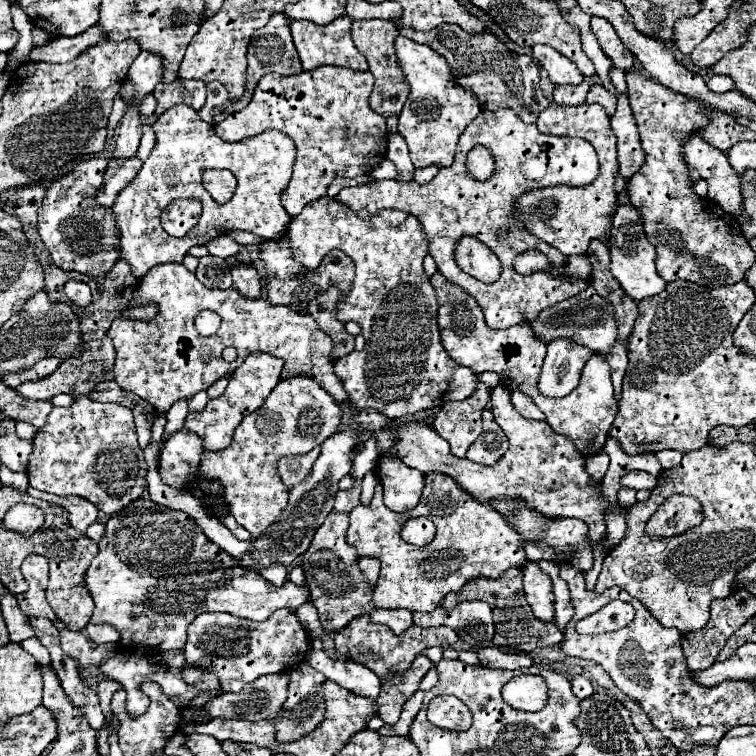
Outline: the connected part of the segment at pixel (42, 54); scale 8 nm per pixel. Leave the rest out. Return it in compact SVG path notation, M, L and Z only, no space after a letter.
M93 25L85 33L77 37L59 37L47 43L47 47L39 47L39 51L31 51L31 61L49 61L49 63L67 63L79 57L87 47L105 41L107 35L103 33L101 25Z

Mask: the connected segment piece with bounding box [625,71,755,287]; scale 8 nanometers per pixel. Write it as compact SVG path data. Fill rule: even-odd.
M625 73L627 79L627 95L633 109L633 117L639 127L641 145L645 151L645 165L631 177L629 183L629 201L639 207L643 215L643 227L647 239L657 249L657 271L665 281L685 279L697 285L707 287L723 287L745 279L745 271L751 267L755 255L747 243L747 239L741 233L739 223L735 223L735 217L725 213L721 207L717 207L711 199L699 199L691 191L691 179L687 175L687 165L683 163L683 157L679 155L683 139L687 139L689 133L695 133L697 129L707 125L705 107L699 105L695 99L685 97L681 93L675 93L655 79L641 75L641 73Z

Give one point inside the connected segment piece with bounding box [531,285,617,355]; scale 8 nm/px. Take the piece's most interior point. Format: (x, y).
(588, 318)

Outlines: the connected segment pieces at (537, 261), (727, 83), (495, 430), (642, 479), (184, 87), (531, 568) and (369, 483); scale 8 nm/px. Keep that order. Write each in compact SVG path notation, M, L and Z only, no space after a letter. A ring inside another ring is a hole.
M523 253L519 261L515 261L515 269L519 273L533 273L537 269L551 269L545 255L541 253Z
M713 75L707 83L707 87L711 91L717 91L717 93L723 93L723 91L729 91L729 89L735 89L735 83L731 77L725 77L725 75Z
M485 409L483 411L483 433L469 447L467 459L481 463L481 465L493 465L505 451L507 451L507 437L503 429L497 425L493 413Z
M629 471L619 479L621 487L631 487L631 489L653 489L657 479L645 471Z
M175 79L171 83L159 83L153 95L157 99L157 115L177 103L185 103L197 111L205 103L205 83L199 79Z
M525 563L523 567L523 585L527 601L537 619L553 619L553 593L551 593L551 579L535 565Z
M367 473L361 481L361 503L369 503L371 501L371 495L373 495L373 489L377 485L377 479L373 473Z

